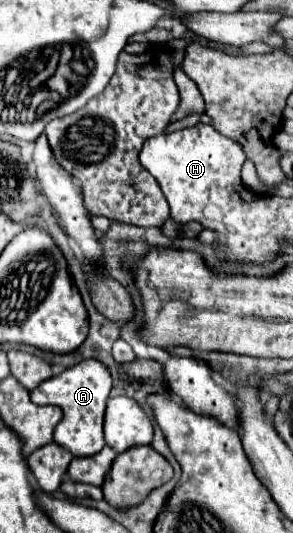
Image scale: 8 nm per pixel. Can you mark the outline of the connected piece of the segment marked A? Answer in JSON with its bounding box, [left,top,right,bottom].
[30,359,112,457]

